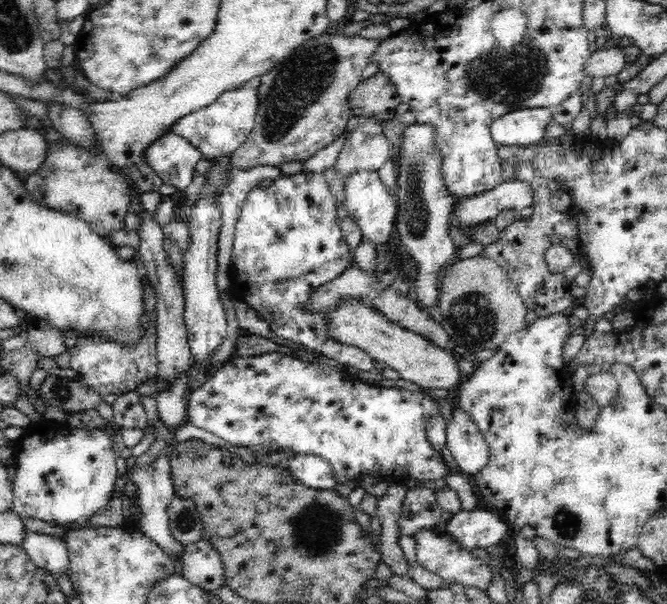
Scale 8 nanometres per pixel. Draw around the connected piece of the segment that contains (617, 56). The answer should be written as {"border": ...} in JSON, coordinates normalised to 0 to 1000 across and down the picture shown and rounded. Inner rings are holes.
{"border":[[[931,76],[894,81],[876,103],[876,126],[906,129],[925,124],[933,113],[939,113],[939,93]]]}

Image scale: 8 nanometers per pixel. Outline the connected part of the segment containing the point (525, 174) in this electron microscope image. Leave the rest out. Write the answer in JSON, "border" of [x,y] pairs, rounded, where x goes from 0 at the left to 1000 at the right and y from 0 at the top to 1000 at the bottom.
{"border":[[[781,263],[774,265],[774,272],[777,275],[774,275],[771,296],[792,301],[801,315],[798,361],[768,368],[765,374],[751,381],[750,396],[729,407],[729,416],[717,424],[738,427],[753,445],[759,447],[762,460],[774,472],[789,512],[801,515],[805,525],[816,525],[825,518],[853,517],[868,503],[868,497],[855,485],[858,469],[846,455],[832,455],[822,444],[817,422],[828,406],[828,389],[864,396],[868,382],[865,366],[858,363],[852,353],[843,354],[828,343],[825,305],[819,295]]]}

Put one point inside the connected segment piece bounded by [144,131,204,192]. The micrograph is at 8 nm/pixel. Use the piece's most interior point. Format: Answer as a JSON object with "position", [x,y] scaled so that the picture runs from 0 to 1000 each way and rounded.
{"position":[259,262]}

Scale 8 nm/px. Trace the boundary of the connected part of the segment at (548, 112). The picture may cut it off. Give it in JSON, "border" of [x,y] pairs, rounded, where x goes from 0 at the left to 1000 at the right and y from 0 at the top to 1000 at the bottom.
{"border":[[[781,179],[771,185],[756,187],[736,205],[736,228],[747,240],[789,243],[792,238],[804,238],[814,230],[819,209],[829,199],[829,180],[826,179]]]}

